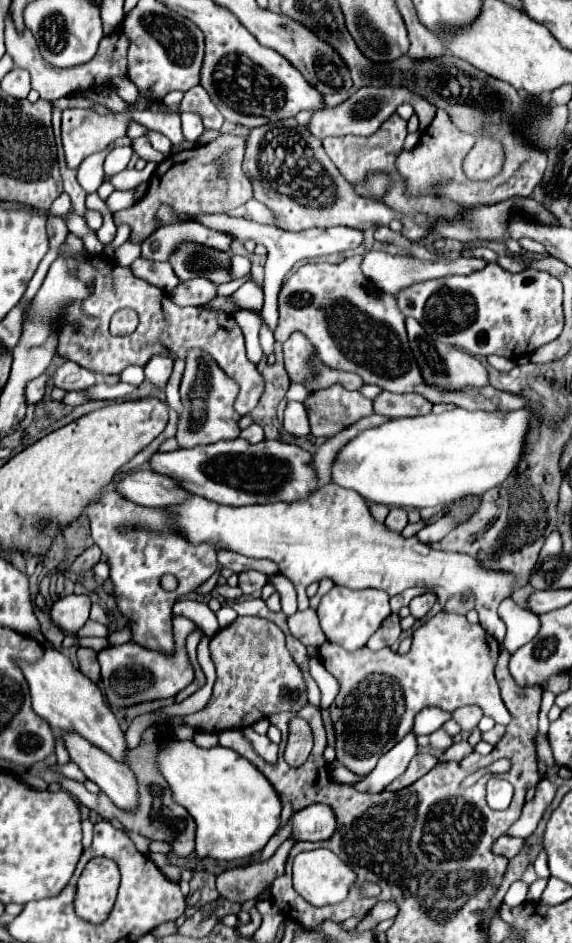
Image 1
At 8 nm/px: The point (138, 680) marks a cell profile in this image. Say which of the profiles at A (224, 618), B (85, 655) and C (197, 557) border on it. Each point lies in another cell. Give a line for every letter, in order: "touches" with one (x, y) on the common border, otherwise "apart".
A: apart
B: touches (99, 665)
C: touches (159, 649)

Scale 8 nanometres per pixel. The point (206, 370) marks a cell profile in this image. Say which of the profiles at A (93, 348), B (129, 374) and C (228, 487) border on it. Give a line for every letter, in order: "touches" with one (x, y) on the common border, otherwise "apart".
A: touches (222, 371)
B: apart
C: touches (209, 443)

